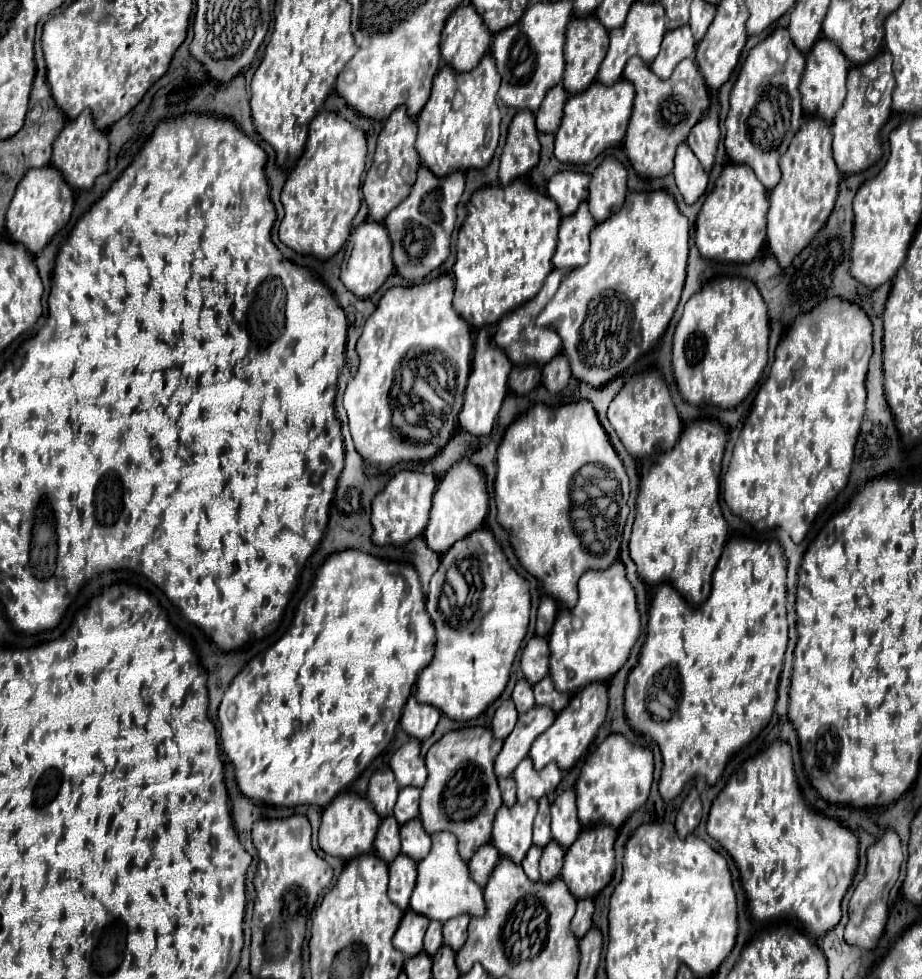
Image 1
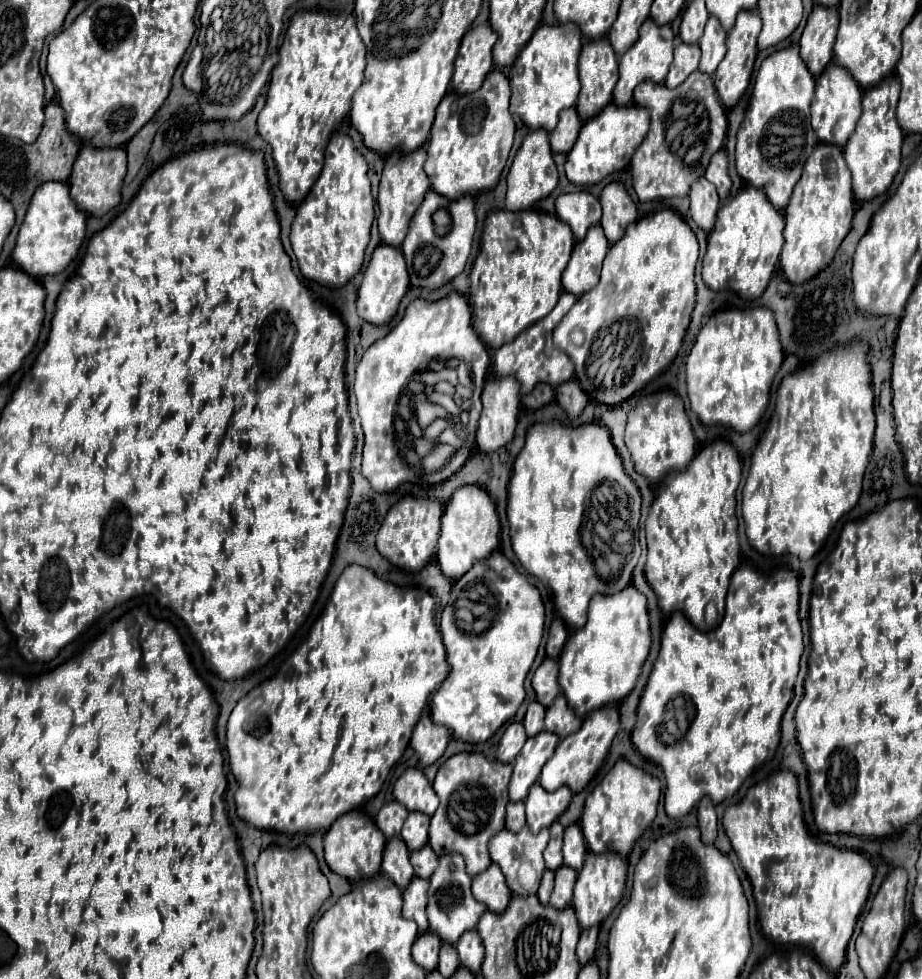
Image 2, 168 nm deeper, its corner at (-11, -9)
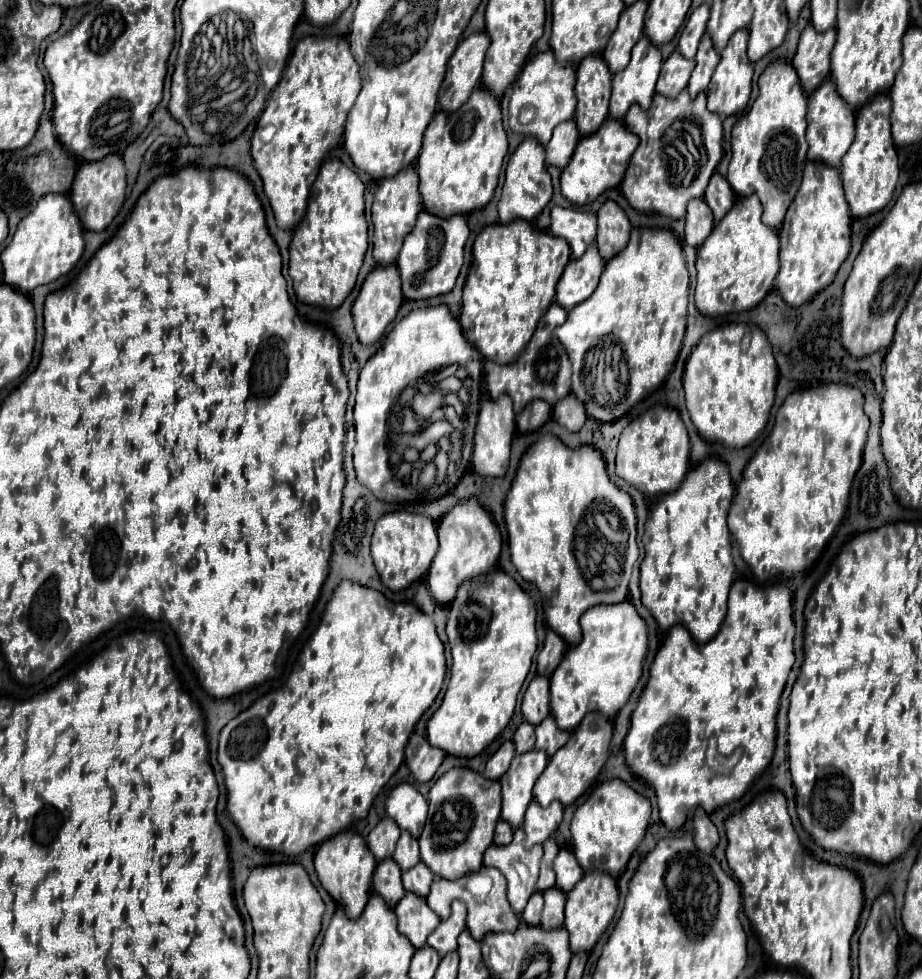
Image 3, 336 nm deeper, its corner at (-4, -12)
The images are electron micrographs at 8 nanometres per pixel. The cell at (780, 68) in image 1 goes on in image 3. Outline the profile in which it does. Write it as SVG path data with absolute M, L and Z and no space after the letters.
M775 62L767 66L759 78L759 96L749 112L733 126L731 146L733 158L729 162L727 182L739 196L757 194L765 214L763 222L771 228L783 224L783 216L795 198L805 166L807 152L807 98L801 88L795 68L787 62Z

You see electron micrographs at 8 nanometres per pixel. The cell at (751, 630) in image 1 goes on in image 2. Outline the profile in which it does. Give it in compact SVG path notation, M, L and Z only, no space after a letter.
M750 565L738 567L730 579L724 619L710 631L694 629L684 613L670 615L632 729L636 749L664 769L664 805L668 817L682 819L702 797L710 797L714 805L722 803L740 789L744 779L760 763L774 755L780 741L780 721L792 699L800 657L802 627L798 619L798 577L790 569L764 575Z

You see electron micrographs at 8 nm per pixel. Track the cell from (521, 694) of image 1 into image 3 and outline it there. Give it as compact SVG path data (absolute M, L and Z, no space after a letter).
M523 722L523 724L517 728L513 742L515 742L515 754L517 754L517 756L523 754L523 752L533 750L533 746L535 746L535 726Z

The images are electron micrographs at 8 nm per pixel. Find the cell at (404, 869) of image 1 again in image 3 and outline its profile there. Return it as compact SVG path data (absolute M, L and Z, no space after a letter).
M411 892L403 896L403 900L395 906L397 928L415 948L423 948L427 944L427 936L441 922L439 916L427 906L425 898L419 898Z

